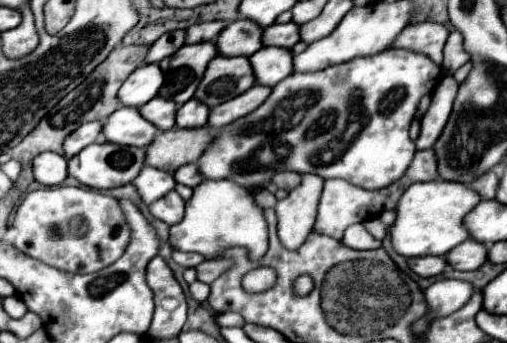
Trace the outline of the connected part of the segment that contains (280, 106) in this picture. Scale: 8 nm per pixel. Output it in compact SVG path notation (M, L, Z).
M392 48L392 50L386 50L386 52L380 52L380 54L374 54L374 56L366 56L366 58L354 58L346 64L338 64L338 66L330 66L326 70L320 70L316 74L290 74L288 78L284 78L282 82L278 82L278 86L272 88L272 94L270 98L266 98L266 102L262 106L258 106L258 110L254 110L254 114L248 114L246 118L238 118L238 122L232 122L232 124L226 124L224 128L220 128L220 132L216 134L216 138L212 140L212 144L206 148L206 152L202 154L202 158L198 158L198 170L204 178L210 178L210 180L232 180L236 182L238 186L244 186L244 188L262 188L266 182L272 180L274 174L278 172L298 172L298 174L318 174L322 178L342 178L342 180L348 180L360 188L366 188L366 190L376 190L376 188L384 188L388 184L392 184L394 180L398 180L408 164L412 162L414 158L414 142L410 140L408 136L408 128L410 128L410 122L414 118L414 112L416 112L416 106L420 102L420 98L424 94L430 94L434 90L434 86L438 84L438 80L442 78L442 70L430 62L426 56L422 54L416 54L412 50L404 50L404 48Z

